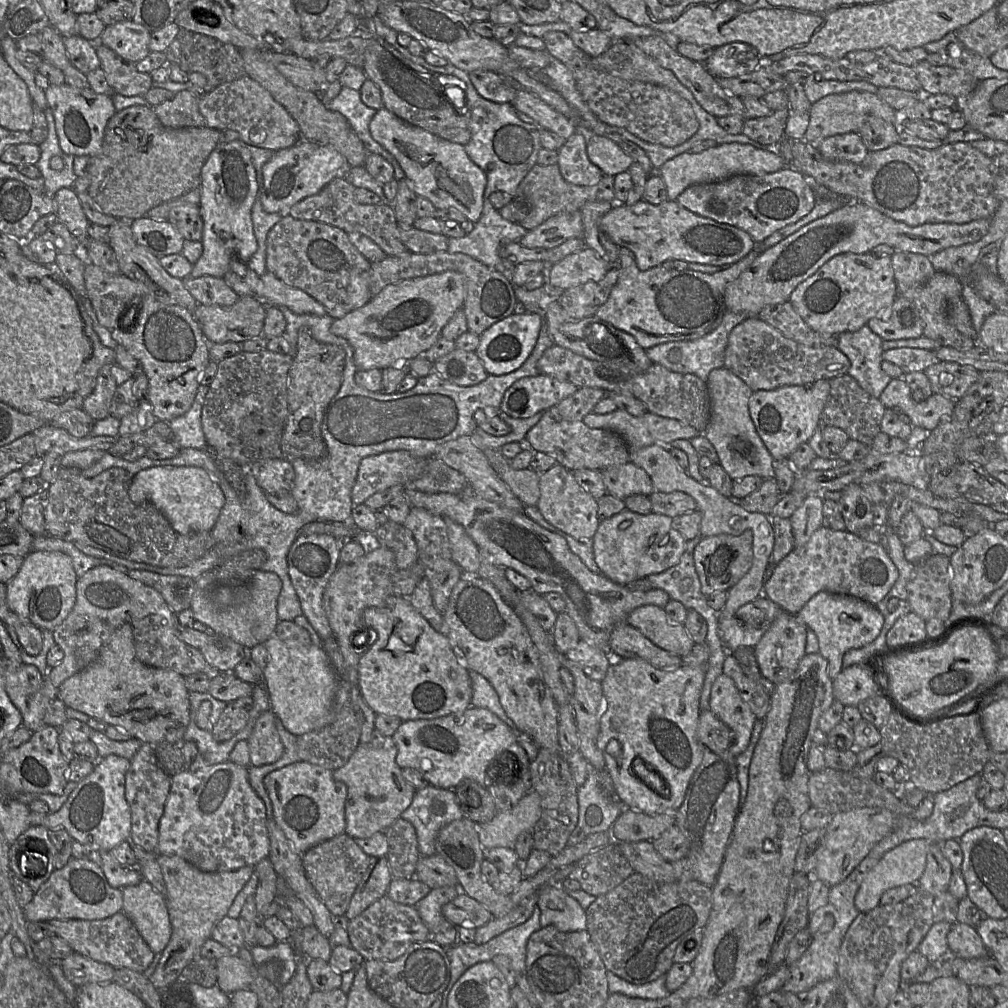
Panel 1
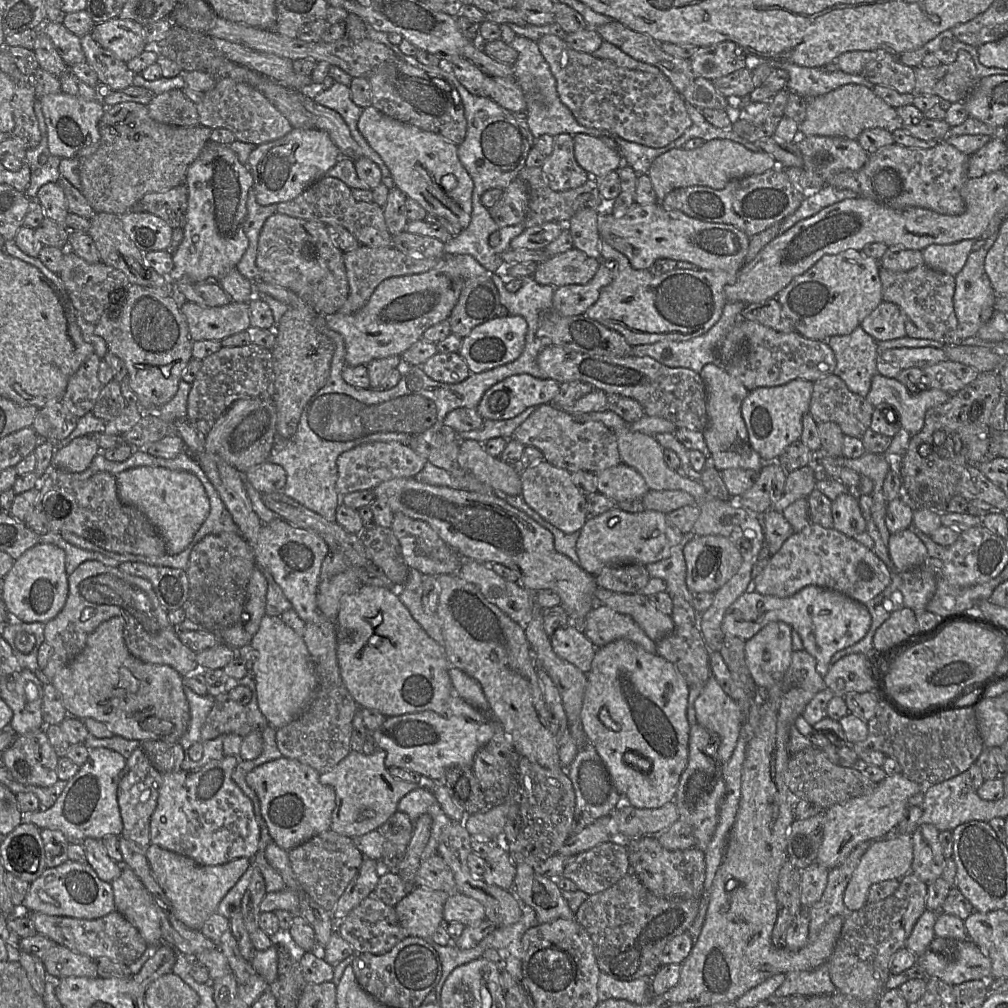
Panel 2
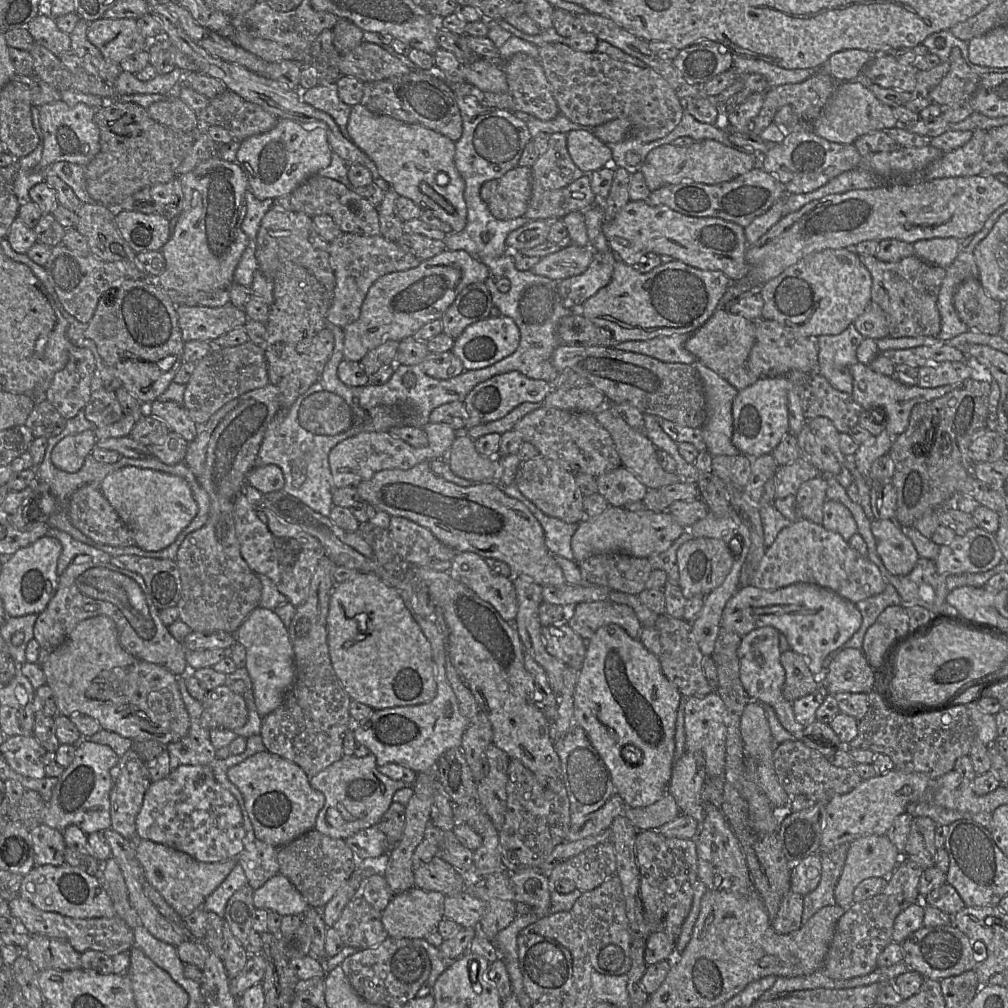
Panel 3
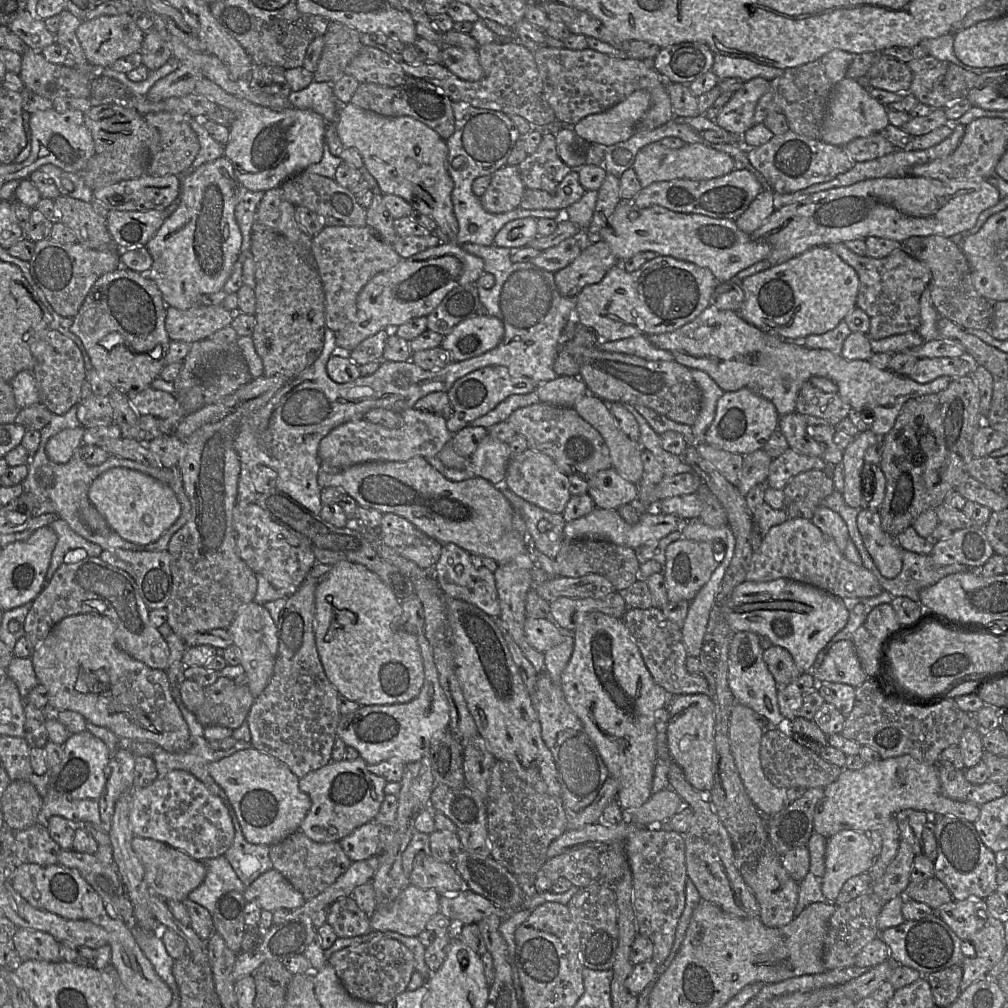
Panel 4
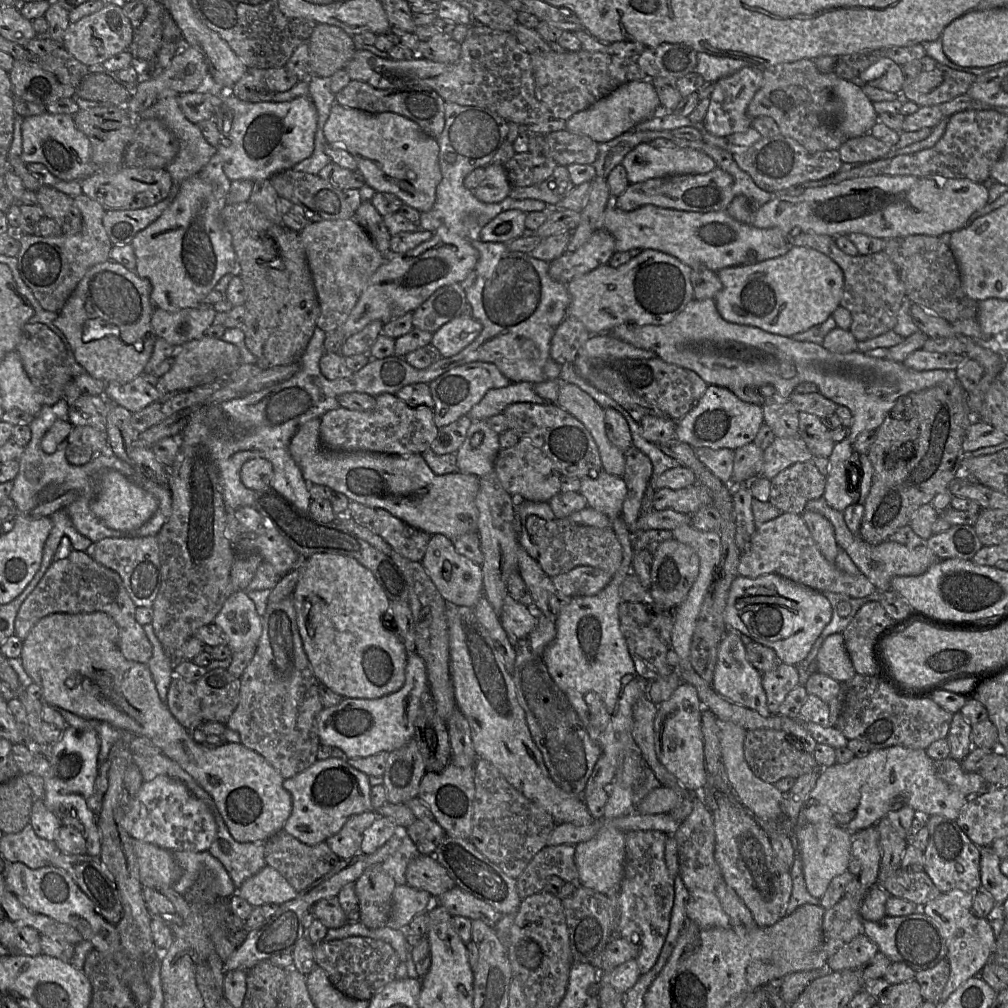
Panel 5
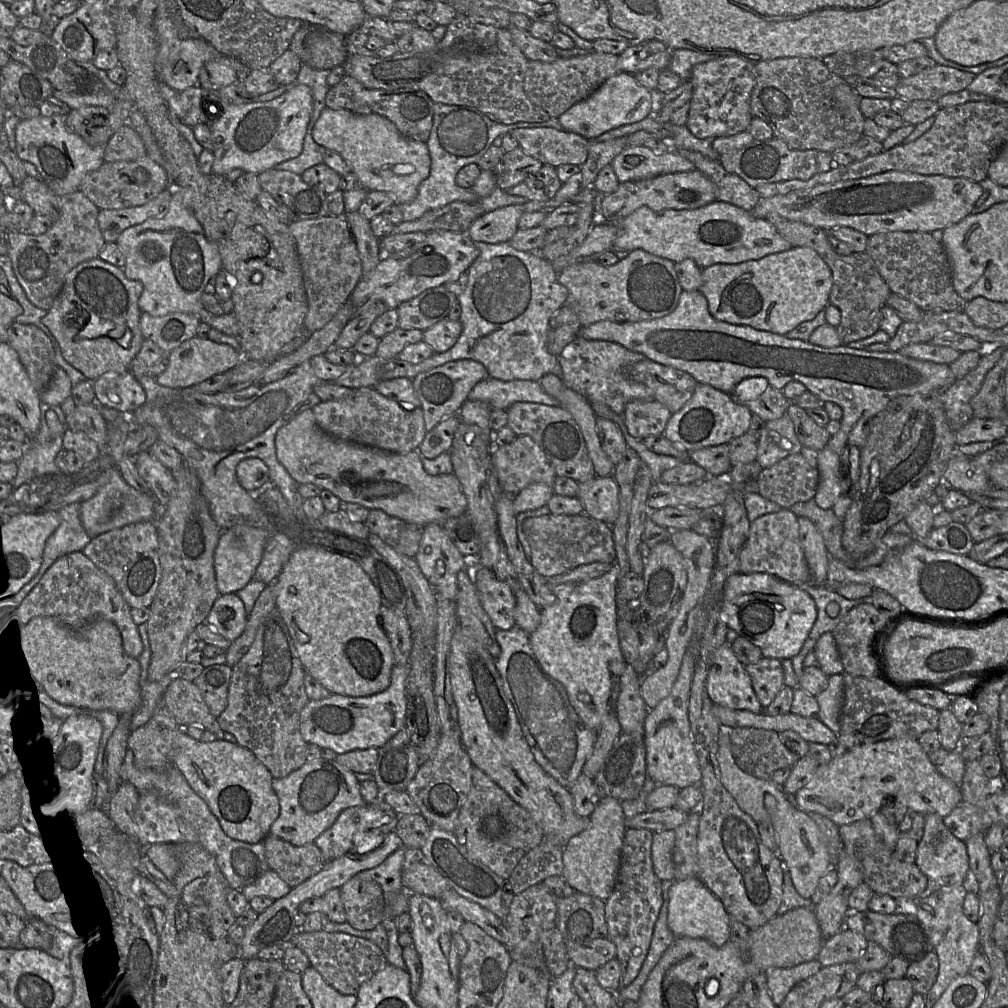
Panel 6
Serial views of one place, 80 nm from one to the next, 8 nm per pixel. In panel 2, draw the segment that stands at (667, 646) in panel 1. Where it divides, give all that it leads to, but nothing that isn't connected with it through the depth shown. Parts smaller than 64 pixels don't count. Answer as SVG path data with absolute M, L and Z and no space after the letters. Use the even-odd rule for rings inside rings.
M598 586L594 595L598 603L630 616L654 642L671 634L676 627L670 616L660 612L642 594L618 593Z

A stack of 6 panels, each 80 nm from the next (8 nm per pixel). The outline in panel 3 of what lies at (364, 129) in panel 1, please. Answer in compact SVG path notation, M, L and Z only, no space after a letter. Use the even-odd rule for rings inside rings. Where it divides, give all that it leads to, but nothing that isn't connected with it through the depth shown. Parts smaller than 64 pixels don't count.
M336 83L318 84L306 90L300 90L301 98L311 106L328 113L340 127L342 133L347 133L346 127L352 106L344 103L338 95Z

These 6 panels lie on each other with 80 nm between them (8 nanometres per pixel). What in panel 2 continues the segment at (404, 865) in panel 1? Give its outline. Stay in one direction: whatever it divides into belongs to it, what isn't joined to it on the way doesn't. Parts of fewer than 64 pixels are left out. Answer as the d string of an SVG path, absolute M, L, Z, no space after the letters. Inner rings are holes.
M397 810L378 829L385 838L382 861L391 873L397 873L413 832L413 822L407 814Z

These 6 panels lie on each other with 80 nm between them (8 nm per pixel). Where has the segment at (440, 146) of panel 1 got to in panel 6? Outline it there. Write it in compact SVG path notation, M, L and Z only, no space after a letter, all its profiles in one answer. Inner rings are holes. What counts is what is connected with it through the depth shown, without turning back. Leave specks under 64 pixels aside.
M325 107L317 119L312 136L314 141L327 149L339 153L350 165L367 190L387 192L395 204L409 203L418 194L419 185L430 173L431 157L426 142L412 140L403 136L396 125L388 118L379 114L357 114L346 109L331 109Z

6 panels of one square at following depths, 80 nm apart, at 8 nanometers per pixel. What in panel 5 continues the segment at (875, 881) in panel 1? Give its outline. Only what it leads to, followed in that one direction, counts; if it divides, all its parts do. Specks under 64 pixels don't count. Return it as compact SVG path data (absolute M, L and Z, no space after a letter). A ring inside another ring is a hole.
M802 823L794 837L797 857L800 859L804 874L807 890L816 897L821 898L828 889L832 879L848 871L848 866L851 858L851 846L855 833L859 831L848 831L840 826L835 826L832 823Z

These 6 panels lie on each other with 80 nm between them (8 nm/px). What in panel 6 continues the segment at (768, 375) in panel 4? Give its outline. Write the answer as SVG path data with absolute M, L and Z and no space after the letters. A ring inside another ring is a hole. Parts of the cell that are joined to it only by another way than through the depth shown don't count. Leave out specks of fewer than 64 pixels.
M683 290L675 310L664 317L638 322L598 321L582 326L578 337L615 342L631 351L645 355L649 360L685 371L692 375L698 384L708 384L739 400L751 398L745 397L750 395L747 393L748 381L744 381L745 379L764 377L770 386L781 392L787 383L800 382L805 385L807 391L824 402L833 402L842 408L841 428L830 437L826 446L838 454L848 445L848 435L861 417L874 418L893 399L902 395L943 392L957 380L949 364L908 358L899 352L874 352L850 348L846 345L822 347L808 341L790 339L785 335L758 330L748 325L719 321L710 314L707 299L700 291Z

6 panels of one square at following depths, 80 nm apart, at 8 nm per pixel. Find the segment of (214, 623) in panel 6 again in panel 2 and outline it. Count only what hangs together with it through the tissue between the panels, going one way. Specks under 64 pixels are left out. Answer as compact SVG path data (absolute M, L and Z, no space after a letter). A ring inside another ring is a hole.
M266 614L250 646L257 652L251 674L256 685L260 711L269 726L281 728L295 720L308 706L317 686L317 677L307 646L280 617Z

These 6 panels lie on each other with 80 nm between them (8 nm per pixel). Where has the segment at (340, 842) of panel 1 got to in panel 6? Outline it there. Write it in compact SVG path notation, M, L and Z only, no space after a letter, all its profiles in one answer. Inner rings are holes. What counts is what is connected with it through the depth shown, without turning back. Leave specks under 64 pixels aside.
M268 835L264 840L265 857L269 869L275 871L279 877L291 888L298 886L307 879L325 869L333 859L323 855L321 850L314 844L295 846L285 840Z

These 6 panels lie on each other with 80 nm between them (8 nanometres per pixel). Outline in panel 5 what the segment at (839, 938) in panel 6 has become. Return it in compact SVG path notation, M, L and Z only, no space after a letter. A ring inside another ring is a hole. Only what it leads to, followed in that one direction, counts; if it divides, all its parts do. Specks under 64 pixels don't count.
M866 934L855 937L827 959L826 967L833 971L860 969L878 952L878 945Z

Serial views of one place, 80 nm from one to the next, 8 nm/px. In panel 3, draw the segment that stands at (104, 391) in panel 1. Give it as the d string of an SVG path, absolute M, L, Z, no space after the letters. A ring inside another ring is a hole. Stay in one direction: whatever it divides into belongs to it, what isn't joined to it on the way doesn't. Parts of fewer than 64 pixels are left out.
M72 347L67 364L53 376L44 399L65 419L75 417L91 398L91 381L96 369L96 359L91 350Z

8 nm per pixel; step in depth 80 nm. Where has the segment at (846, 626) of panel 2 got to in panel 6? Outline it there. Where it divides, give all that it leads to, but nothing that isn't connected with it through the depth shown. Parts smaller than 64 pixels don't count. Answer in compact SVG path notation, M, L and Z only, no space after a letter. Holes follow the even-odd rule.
M737 573L725 584L722 620L727 628L760 648L765 658L792 659L805 643L817 618L811 595L803 588L766 573Z

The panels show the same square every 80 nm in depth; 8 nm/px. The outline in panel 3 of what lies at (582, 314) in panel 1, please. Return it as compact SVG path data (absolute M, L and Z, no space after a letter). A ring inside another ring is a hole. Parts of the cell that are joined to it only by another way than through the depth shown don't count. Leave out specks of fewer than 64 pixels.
M594 251L593 259L584 273L557 282L562 304L578 311L589 297L610 282L615 263L616 256L611 251Z

